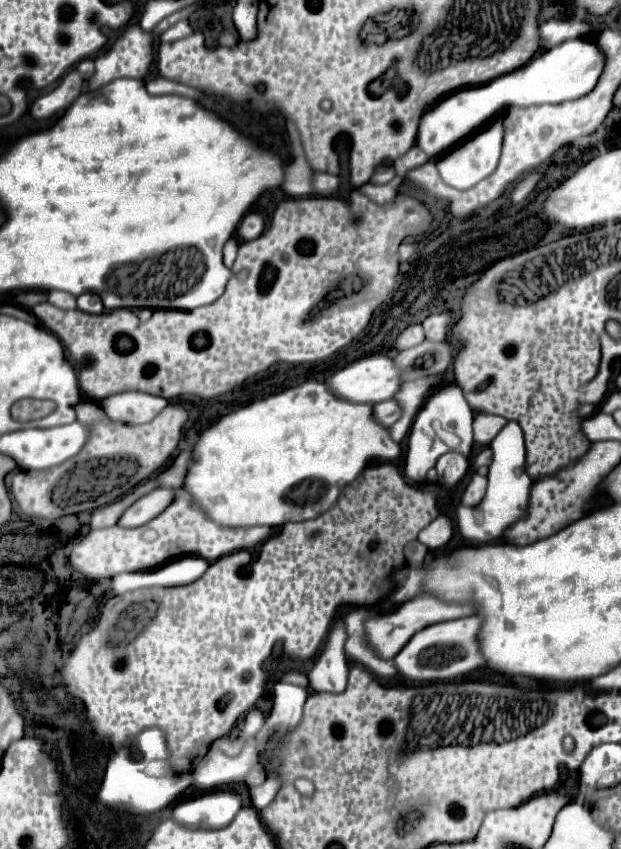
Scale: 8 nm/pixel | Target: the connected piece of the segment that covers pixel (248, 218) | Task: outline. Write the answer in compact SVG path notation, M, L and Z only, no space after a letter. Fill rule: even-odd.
M252 212L252 214L246 214L246 216L244 216L244 220L240 222L240 228L238 228L236 234L238 234L238 238L240 238L242 242L248 242L248 240L258 238L258 236L262 234L262 230L264 230L262 216L256 214L256 212Z

